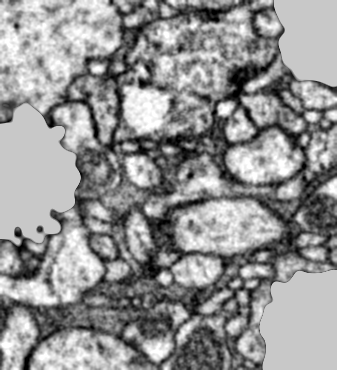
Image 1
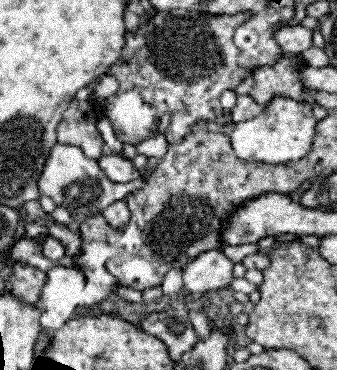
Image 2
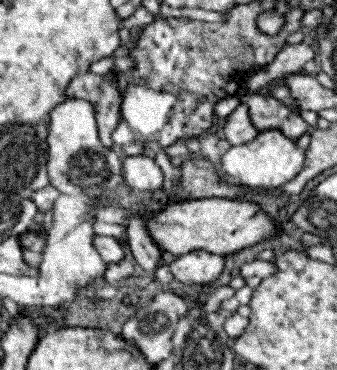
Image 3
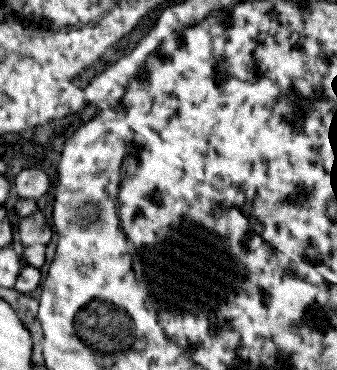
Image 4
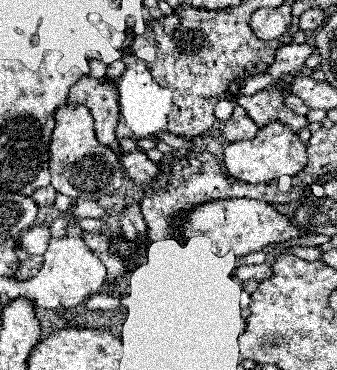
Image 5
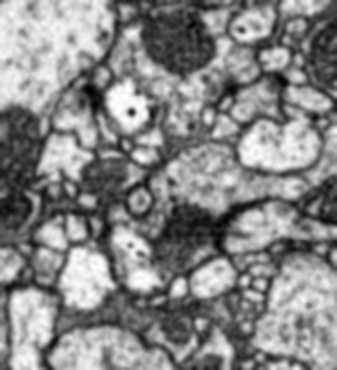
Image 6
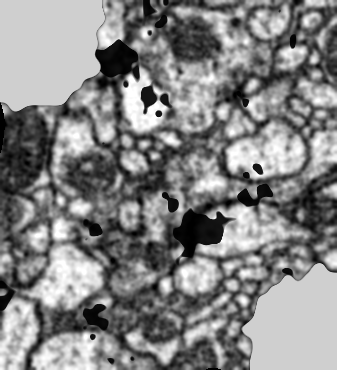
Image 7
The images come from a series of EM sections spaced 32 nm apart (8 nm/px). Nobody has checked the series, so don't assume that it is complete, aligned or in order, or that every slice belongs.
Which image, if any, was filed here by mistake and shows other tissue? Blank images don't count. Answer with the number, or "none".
4

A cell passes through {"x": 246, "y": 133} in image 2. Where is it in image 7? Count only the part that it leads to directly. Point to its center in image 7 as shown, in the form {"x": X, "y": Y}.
{"x": 276, "y": 150}

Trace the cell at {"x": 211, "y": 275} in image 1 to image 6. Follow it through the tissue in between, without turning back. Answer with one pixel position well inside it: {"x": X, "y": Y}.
{"x": 217, "y": 276}

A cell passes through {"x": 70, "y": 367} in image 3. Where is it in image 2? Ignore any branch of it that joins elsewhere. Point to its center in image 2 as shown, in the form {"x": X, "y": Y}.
{"x": 111, "y": 360}

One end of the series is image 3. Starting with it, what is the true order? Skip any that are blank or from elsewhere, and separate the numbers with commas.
3, 1, 5, 7, 6, 2

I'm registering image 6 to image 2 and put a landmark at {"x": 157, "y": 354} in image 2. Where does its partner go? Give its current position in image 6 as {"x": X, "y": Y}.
{"x": 162, "y": 362}

